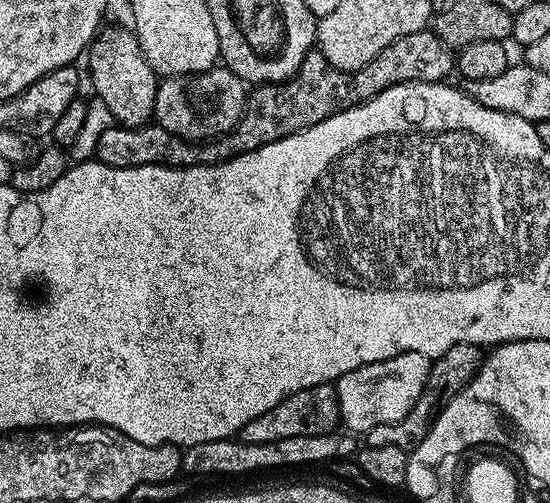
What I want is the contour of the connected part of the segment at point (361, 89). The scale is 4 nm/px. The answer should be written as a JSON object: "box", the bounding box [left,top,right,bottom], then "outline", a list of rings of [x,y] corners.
{"box":[94,29,457,167],"outline":[[[424,29],[417,33],[409,33],[405,37],[397,37],[393,45],[385,45],[369,65],[365,65],[356,71],[342,71],[329,61],[317,49],[313,49],[301,61],[297,73],[283,83],[265,83],[256,86],[247,96],[247,104],[243,107],[243,115],[239,118],[239,124],[232,131],[222,137],[216,137],[210,141],[192,141],[182,139],[173,133],[169,133],[164,127],[158,125],[144,125],[141,127],[121,127],[110,125],[95,139],[94,158],[105,165],[114,167],[140,167],[141,165],[165,165],[166,167],[196,167],[206,163],[222,163],[225,159],[232,159],[241,153],[249,153],[253,149],[261,149],[261,145],[269,145],[273,141],[281,141],[298,131],[309,129],[329,117],[333,117],[338,111],[344,111],[347,107],[353,107],[360,103],[366,103],[377,93],[389,89],[393,85],[402,83],[442,83],[450,80],[457,67],[457,59],[452,48],[447,47],[435,36],[434,30]]]}

